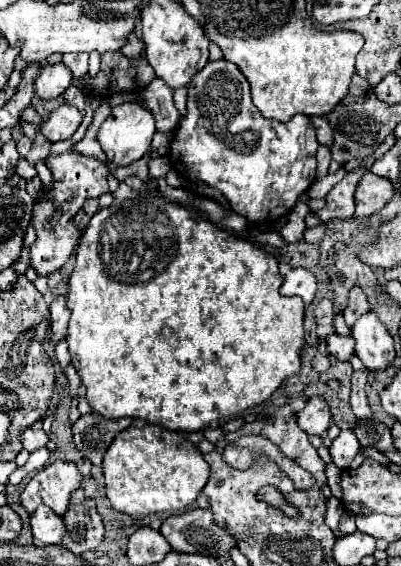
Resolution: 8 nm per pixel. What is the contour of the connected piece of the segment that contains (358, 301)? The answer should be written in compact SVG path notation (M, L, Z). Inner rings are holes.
M358 286L354 290L350 290L350 296L348 296L348 306L344 310L344 318L346 318L346 324L352 326L364 312L370 310L370 304L366 300L366 296L362 294L362 290L358 290Z

